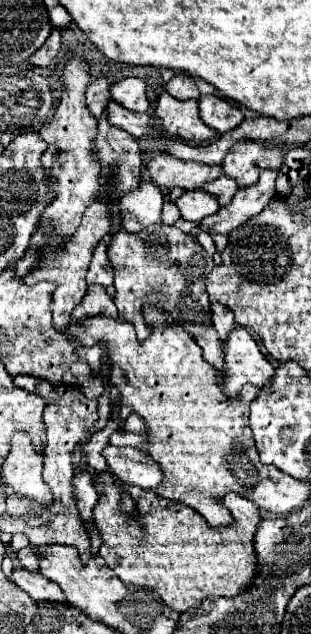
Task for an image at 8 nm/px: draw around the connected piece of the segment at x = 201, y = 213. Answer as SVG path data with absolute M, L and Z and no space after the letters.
M194 189L194 191L186 191L178 201L176 207L180 209L180 215L192 223L200 223L204 217L212 215L218 211L220 205L216 205L216 199L212 199L210 195L204 195L204 191Z

